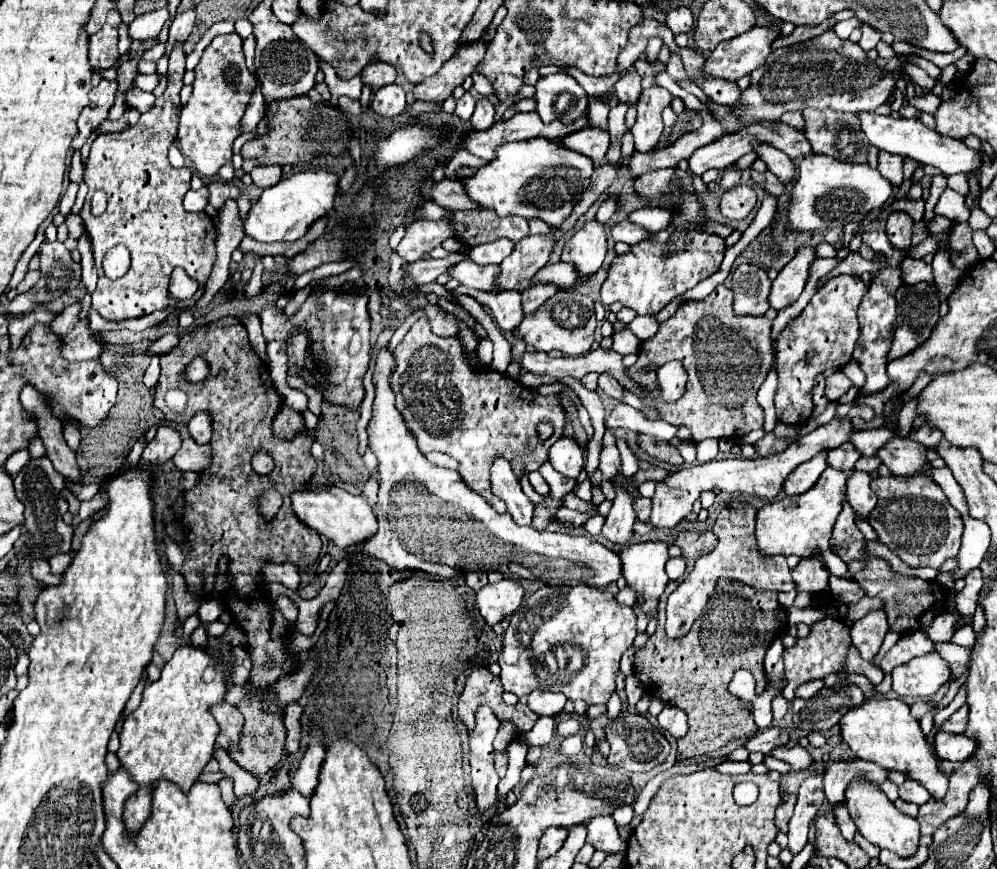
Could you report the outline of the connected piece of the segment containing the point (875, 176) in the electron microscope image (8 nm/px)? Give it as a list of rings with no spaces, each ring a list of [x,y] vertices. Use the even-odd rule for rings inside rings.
[[[807,155],[801,159],[801,171],[793,181],[791,201],[787,205],[787,229],[811,231],[843,227],[851,221],[861,221],[863,215],[881,207],[893,195],[893,187],[879,171],[869,165],[851,165],[827,155]]]

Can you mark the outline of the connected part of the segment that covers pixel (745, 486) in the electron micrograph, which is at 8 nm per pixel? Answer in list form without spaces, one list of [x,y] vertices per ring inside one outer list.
[[[833,419],[827,425],[817,427],[815,431],[795,439],[789,443],[789,447],[781,453],[775,455],[767,455],[767,457],[757,457],[757,459],[723,459],[723,461],[709,461],[705,465],[693,465],[693,467],[683,467],[679,471],[675,471],[673,475],[669,475],[665,481],[657,483],[655,495],[653,495],[653,511],[651,511],[651,525],[659,527],[659,529],[673,529],[685,515],[691,513],[693,503],[699,499],[701,491],[709,489],[709,491],[741,491],[741,493],[749,493],[749,495],[757,495],[761,499],[773,499],[781,493],[783,489],[783,481],[787,479],[787,475],[801,463],[809,461],[811,457],[815,457],[819,451],[823,449],[833,449],[843,445],[845,441],[849,441],[849,433],[851,433],[851,423],[849,419]]]

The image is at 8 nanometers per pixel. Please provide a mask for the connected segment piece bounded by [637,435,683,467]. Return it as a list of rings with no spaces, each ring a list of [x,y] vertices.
[[[639,435],[637,439],[639,447],[649,453],[653,459],[659,459],[659,461],[667,461],[675,467],[679,467],[683,463],[683,457],[679,455],[679,451],[669,443],[669,441],[659,441],[655,437],[649,437],[649,435]]]

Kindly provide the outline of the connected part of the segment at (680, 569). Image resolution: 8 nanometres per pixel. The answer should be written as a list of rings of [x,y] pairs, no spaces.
[[[683,556],[669,558],[666,563],[665,570],[669,580],[676,581],[680,578],[686,569],[686,559]]]

